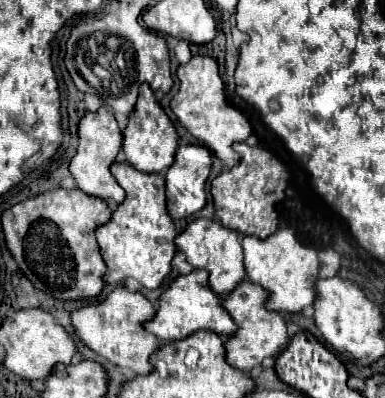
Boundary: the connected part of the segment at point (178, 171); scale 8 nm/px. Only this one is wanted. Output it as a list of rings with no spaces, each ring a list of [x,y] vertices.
[[[181,145],[175,153],[175,161],[173,165],[167,169],[167,211],[173,219],[183,219],[189,217],[197,211],[203,209],[203,205],[207,203],[207,191],[205,191],[205,183],[207,177],[211,173],[211,151],[203,145]]]

